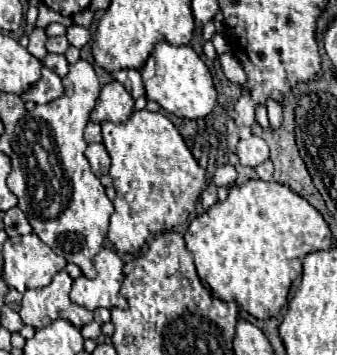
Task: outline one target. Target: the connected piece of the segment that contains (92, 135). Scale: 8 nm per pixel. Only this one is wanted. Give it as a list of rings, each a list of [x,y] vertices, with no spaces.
[[[88,122],[86,130],[84,130],[84,140],[90,144],[90,142],[102,142],[102,134],[100,134],[100,124],[94,124],[94,122]]]

